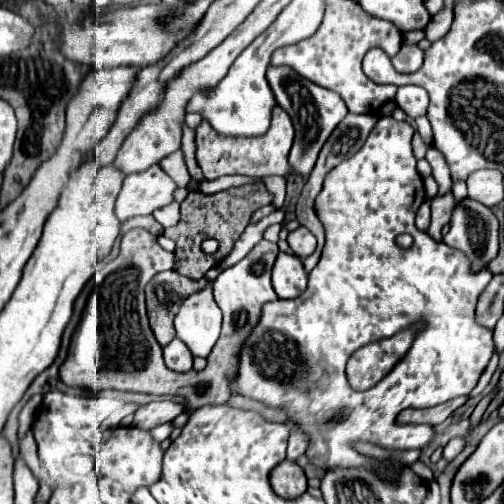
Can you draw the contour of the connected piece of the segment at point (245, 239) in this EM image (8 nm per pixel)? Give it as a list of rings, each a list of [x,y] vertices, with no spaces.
[[[277,210],[261,219],[258,224],[248,224],[246,230],[242,232],[240,240],[234,244],[232,252],[222,260],[220,266],[222,266],[222,268],[230,268],[230,266],[234,266],[236,262],[240,262],[240,260],[264,238],[264,230],[266,230],[269,225],[274,223],[282,224],[284,220],[285,212],[283,210]]]

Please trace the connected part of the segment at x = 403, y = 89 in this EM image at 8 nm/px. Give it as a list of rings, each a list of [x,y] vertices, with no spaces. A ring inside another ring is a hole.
[[[400,86],[396,94],[396,104],[410,118],[424,116],[428,112],[428,92],[420,86]]]

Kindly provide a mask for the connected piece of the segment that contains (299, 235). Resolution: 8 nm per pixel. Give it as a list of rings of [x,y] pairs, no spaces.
[[[300,226],[300,228],[296,228],[294,232],[288,234],[288,244],[290,244],[292,252],[298,258],[302,258],[302,260],[308,258],[316,250],[316,238],[314,238],[314,234],[308,228],[304,228],[304,226]]]

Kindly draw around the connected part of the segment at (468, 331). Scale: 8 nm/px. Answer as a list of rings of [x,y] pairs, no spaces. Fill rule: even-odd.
[[[380,118],[360,152],[326,174],[324,188],[316,200],[318,216],[322,216],[322,224],[326,224],[326,246],[318,266],[308,276],[308,288],[300,298],[268,302],[262,308],[260,322],[240,348],[238,372],[230,390],[290,412],[292,422],[300,424],[304,432],[310,434],[312,442],[306,456],[316,466],[376,466],[382,478],[392,478],[400,464],[362,456],[352,448],[352,442],[368,440],[390,450],[424,448],[432,440],[434,428],[412,424],[398,426],[396,416],[410,406],[436,406],[450,398],[470,394],[494,350],[492,330],[474,322],[476,300],[492,278],[490,268],[472,270],[462,250],[436,242],[414,226],[414,216],[426,192],[410,146],[412,134],[414,128],[408,122]],[[398,234],[412,234],[414,244],[410,248],[400,248],[396,244]],[[418,320],[428,320],[426,330],[416,336],[414,346],[410,346],[406,356],[390,370],[388,378],[382,378],[366,392],[352,390],[344,374],[346,360],[360,346],[390,338]]]

